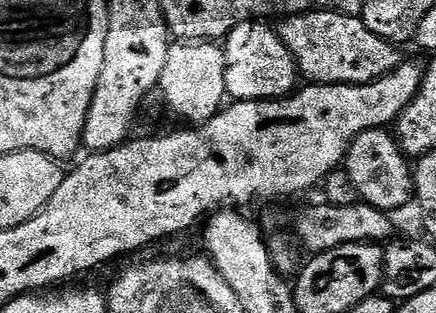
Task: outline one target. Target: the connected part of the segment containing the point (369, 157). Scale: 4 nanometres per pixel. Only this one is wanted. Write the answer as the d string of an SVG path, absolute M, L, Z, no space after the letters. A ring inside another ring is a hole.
M389 129L369 130L356 136L346 154L344 169L352 176L359 199L378 210L399 210L409 206L415 197L411 159L402 153L397 137Z

